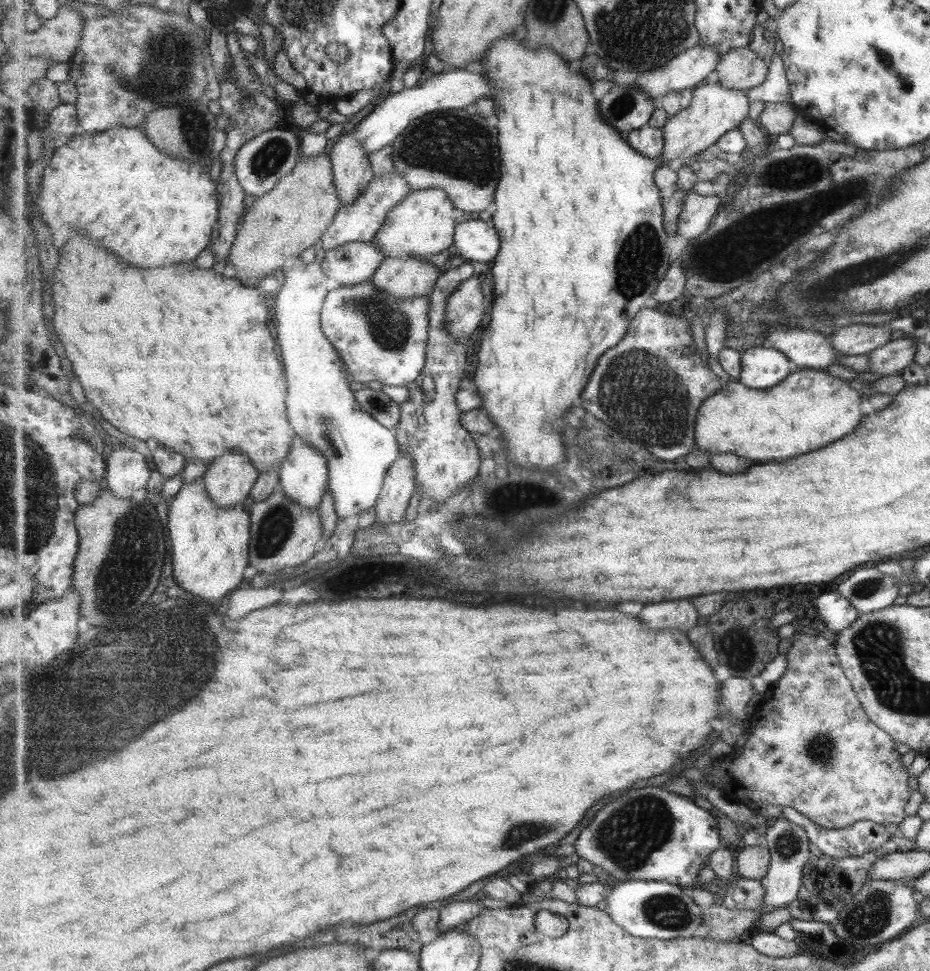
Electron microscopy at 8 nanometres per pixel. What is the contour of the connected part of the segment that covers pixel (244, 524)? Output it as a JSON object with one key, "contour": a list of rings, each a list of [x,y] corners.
{"contour":[[[198,478],[191,484],[185,483],[170,507],[168,523],[170,554],[178,585],[205,602],[213,604],[215,608],[223,610],[229,596],[245,586],[243,576],[245,576],[245,568],[250,565],[251,520],[250,513],[243,509],[242,504],[219,506],[210,497],[202,478]]]}

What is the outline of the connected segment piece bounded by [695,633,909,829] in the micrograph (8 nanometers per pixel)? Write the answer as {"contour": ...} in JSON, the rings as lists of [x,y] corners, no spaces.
{"contour":[[[795,633],[792,638],[792,645],[786,653],[786,671],[772,687],[773,694],[768,700],[765,700],[763,708],[761,708],[761,704],[759,704],[755,716],[749,716],[751,717],[750,723],[753,729],[743,748],[736,751],[732,757],[726,760],[715,760],[709,751],[702,752],[697,757],[697,760],[695,760],[695,766],[697,766],[697,769],[708,774],[708,780],[705,782],[711,786],[716,785],[726,798],[739,799],[744,803],[747,802],[748,805],[755,803],[758,807],[769,806],[769,804],[775,804],[775,806],[779,807],[790,806],[799,813],[807,815],[822,827],[841,829],[862,820],[879,823],[880,825],[884,822],[891,822],[891,824],[898,825],[899,822],[905,818],[903,806],[905,806],[905,800],[909,798],[909,790],[907,790],[907,784],[905,784],[908,770],[905,770],[905,768],[899,764],[899,754],[893,750],[893,740],[891,740],[890,735],[882,728],[875,726],[875,723],[867,718],[858,698],[852,691],[847,677],[843,676],[843,672],[841,668],[839,668],[839,662],[837,662],[838,656],[835,656],[836,652],[833,652],[833,647],[834,646],[831,646],[827,640],[823,640],[823,637]]]}

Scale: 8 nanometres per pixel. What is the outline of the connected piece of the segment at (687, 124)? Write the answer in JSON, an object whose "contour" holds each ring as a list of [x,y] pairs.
{"contour":[[[720,82],[713,84],[703,83],[694,89],[694,99],[691,106],[674,114],[663,126],[665,144],[660,154],[663,165],[677,160],[687,160],[691,156],[705,152],[709,146],[717,144],[733,129],[739,129],[740,124],[750,116],[752,102],[749,102],[747,90],[729,90]]]}

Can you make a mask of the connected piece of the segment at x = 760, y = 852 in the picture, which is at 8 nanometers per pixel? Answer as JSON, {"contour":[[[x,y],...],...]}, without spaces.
{"contour":[[[767,844],[746,846],[736,858],[741,878],[761,881],[769,874],[772,854]]]}

